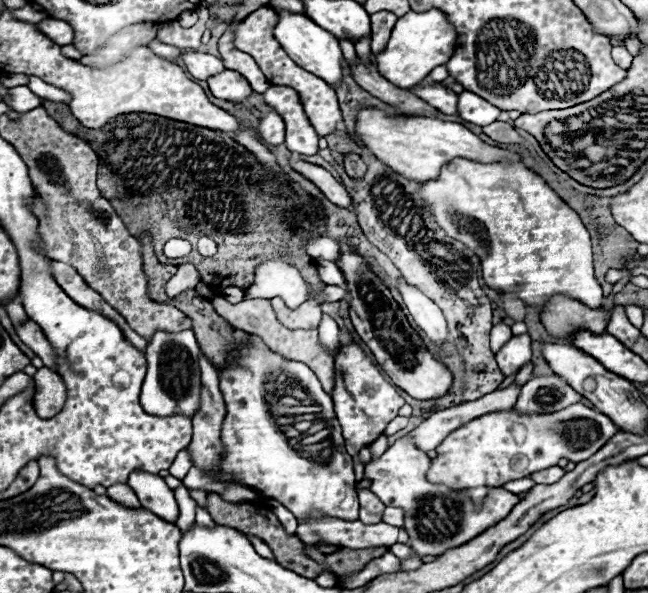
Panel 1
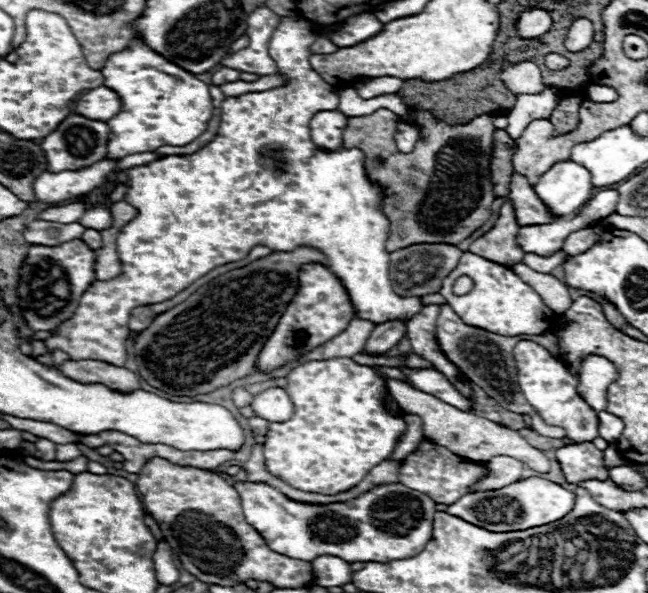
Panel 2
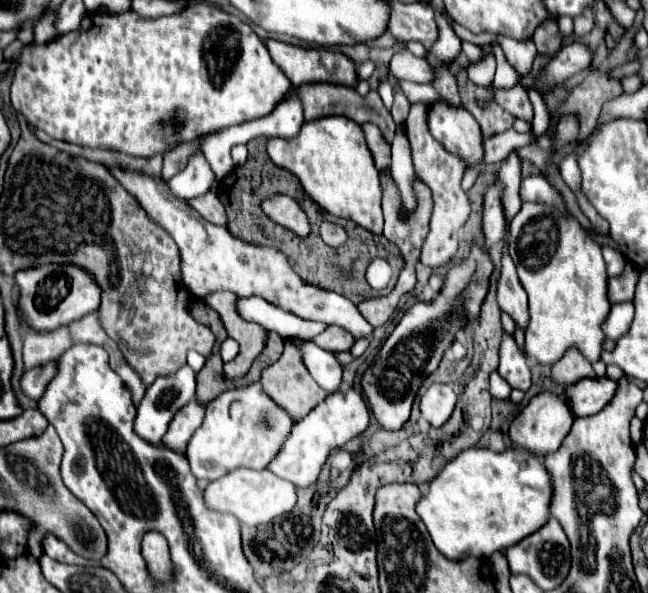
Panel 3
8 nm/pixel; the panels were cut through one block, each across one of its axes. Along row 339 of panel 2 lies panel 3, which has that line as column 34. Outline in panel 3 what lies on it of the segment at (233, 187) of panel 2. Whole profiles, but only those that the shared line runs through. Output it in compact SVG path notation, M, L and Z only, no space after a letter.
M190 2L186 6L184 14L160 16L160 18L154 18L154 20L140 18L132 10L122 12L122 14L90 12L82 20L82 26L76 32L68 32L66 36L56 36L54 40L50 40L48 44L42 44L42 46L34 46L34 48L26 46L24 52L22 52L20 64L16 68L14 80L12 80L10 98L12 98L14 110L20 112L30 126L34 126L38 130L44 130L54 140L72 142L72 144L80 144L80 146L88 146L88 148L118 150L118 152L124 152L128 156L136 156L136 158L152 158L156 154L166 154L166 152L178 148L182 142L190 142L200 134L216 132L216 130L236 126L236 124L242 124L242 122L248 122L248 120L262 118L262 116L270 114L276 108L276 104L284 100L284 94L290 90L290 86L292 86L290 80L272 62L266 44L256 36L256 32L250 28L248 22L244 22L240 16L234 16L234 14L228 14L228 12L220 10L214 4Z

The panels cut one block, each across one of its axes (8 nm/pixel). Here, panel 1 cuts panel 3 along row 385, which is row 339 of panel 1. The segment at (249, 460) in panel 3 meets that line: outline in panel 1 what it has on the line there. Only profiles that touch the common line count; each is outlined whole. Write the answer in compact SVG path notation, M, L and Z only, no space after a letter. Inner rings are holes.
M252 336L248 344L242 344L238 348L238 358L220 370L220 390L228 408L226 420L222 424L222 442L226 450L218 472L220 478L230 480L234 476L244 486L264 492L268 498L274 498L282 506L286 506L298 522L308 520L312 512L342 520L358 520L360 506L352 470L352 456L344 448L340 424L332 408L332 398L322 390L316 374L306 364L282 358L280 354L268 350L268 346L258 336ZM280 374L298 380L298 384L322 408L320 414L326 422L326 428L330 430L330 440L334 444L328 462L301 457L297 450L290 448L284 432L278 430L278 424L270 414L270 406L266 402L266 382L278 378Z

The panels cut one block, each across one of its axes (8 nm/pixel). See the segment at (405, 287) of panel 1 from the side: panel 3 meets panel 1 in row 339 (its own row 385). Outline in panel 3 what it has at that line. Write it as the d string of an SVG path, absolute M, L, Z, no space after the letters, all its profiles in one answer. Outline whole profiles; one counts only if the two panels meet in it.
M434 382L420 398L420 412L432 426L442 426L456 404L456 394L448 384Z

